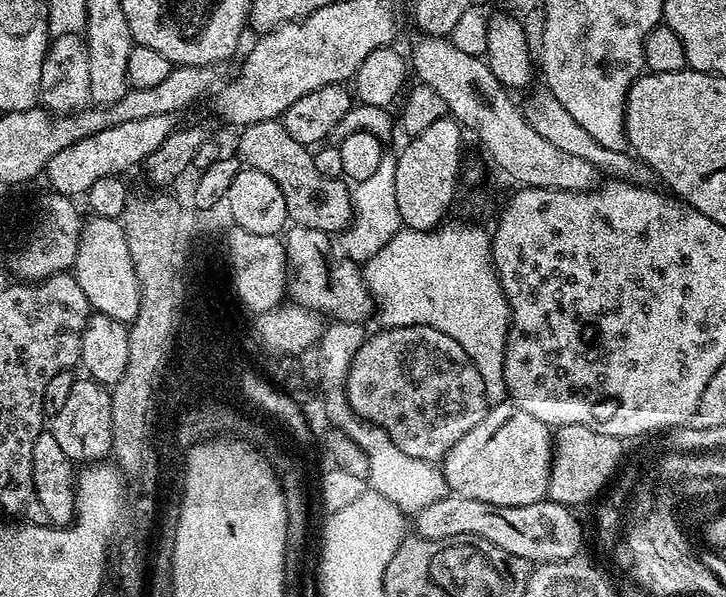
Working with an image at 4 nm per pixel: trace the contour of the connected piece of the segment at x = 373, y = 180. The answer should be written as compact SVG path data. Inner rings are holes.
M385 154L382 162L378 162L378 170L374 170L374 174L370 174L370 178L359 181L351 189L352 193L352 223L344 229L342 239L344 239L343 255L349 260L357 262L367 262L370 258L374 258L374 254L378 254L378 250L382 250L382 246L394 238L394 234L401 231L402 221L398 214L398 194L394 194L394 174L396 173L396 156Z

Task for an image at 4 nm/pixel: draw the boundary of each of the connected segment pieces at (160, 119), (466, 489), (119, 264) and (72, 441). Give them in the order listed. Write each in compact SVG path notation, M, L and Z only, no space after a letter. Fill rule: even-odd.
M166 113L158 114L154 118L138 118L134 122L122 122L110 130L102 130L93 136L77 140L75 144L66 146L50 158L46 169L48 184L53 193L69 198L83 197L98 182L98 178L120 176L127 168L135 164L143 165L152 151L157 151L168 141L174 131L173 117Z
M505 402L502 404L494 404L489 407L486 418L482 418L482 422L478 422L478 426L474 426L474 430L470 430L470 434L466 434L466 438L460 438L456 445L448 451L442 461L442 471L444 478L448 483L449 489L457 496L465 496L466 498L474 498L478 502L486 502L493 504L499 508L509 508L510 506L530 506L534 502L545 499L548 495L548 483L552 477L552 465L554 463L554 436L550 431L549 425L538 422L538 418L534 418L534 414L526 414L526 410L522 410L516 404Z
M89 215L83 221L78 242L74 275L82 294L86 294L89 309L131 325L138 314L140 287L134 274L134 262L126 246L124 226L120 220ZM88 219L88 220L87 220Z
M91 378L77 379L62 410L58 410L58 414L51 417L50 431L62 445L66 458L70 458L77 465L88 466L93 462L103 461L112 451L111 391Z

